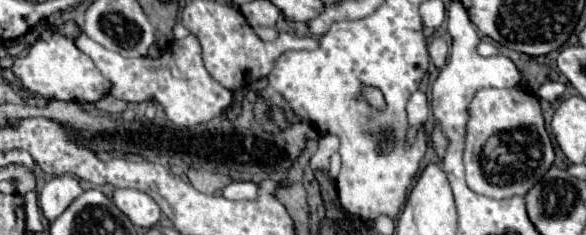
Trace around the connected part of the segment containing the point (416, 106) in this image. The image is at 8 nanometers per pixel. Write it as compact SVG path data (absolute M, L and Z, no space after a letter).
M422 90L414 92L410 102L408 102L408 120L410 120L410 130L408 130L408 142L414 140L416 130L426 122L428 118L428 98Z

